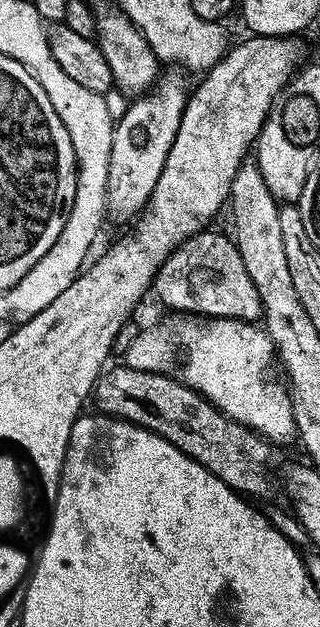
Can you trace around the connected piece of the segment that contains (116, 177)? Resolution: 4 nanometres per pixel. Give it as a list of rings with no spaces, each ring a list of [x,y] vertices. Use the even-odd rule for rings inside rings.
[[[163,71],[155,80],[149,92],[137,97],[134,104],[121,117],[117,117],[112,134],[112,158],[108,162],[108,190],[106,191],[106,214],[112,221],[126,220],[145,209],[154,192],[156,182],[160,178],[160,170],[164,170],[164,162],[168,158],[168,150],[172,150],[172,142],[176,142],[176,130],[180,130],[180,118],[186,109],[188,88],[183,73]]]

